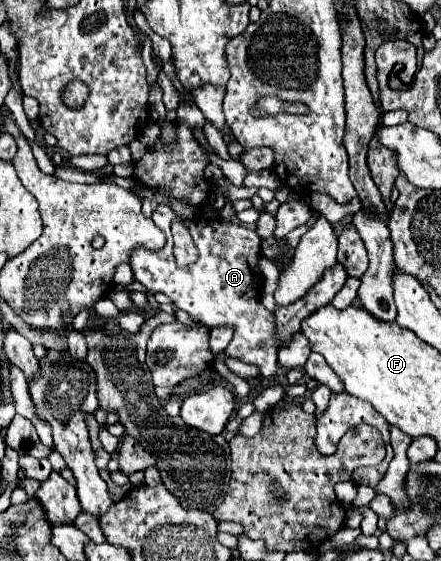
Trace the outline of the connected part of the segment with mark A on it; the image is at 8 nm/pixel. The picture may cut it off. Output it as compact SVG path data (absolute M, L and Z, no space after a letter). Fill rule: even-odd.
M159 204L153 212L155 224L167 236L167 244L157 252L147 252L143 248L131 254L131 268L137 282L141 282L151 294L163 292L171 298L173 306L185 310L191 318L213 328L231 326L233 340L225 348L225 356L237 358L245 364L253 364L259 368L261 376L275 376L277 372L277 328L275 316L261 304L263 294L263 278L259 270L261 258L261 238L255 230L249 230L241 224L221 222L219 218L181 218L169 204ZM183 220L191 230L191 236L197 244L199 258L195 264L187 268L177 268L173 258L173 238L171 238L171 222Z

